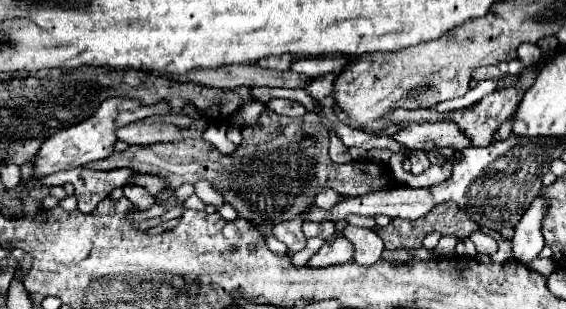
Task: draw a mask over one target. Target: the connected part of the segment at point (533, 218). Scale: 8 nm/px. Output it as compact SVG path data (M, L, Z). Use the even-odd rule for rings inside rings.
M539 195L529 205L521 221L515 225L515 237L513 237L513 255L521 263L533 261L539 251L543 249L543 235L541 235L541 223L547 213L549 199Z

